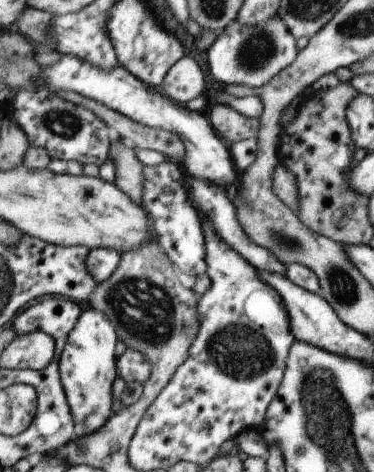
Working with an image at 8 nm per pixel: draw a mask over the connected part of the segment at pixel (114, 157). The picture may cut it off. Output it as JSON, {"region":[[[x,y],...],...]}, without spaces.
{"region":[[[115,135],[111,141],[108,159],[113,161],[114,184],[117,189],[128,194],[128,197],[141,206],[143,191],[143,166],[135,157],[137,149],[130,143]]]}

